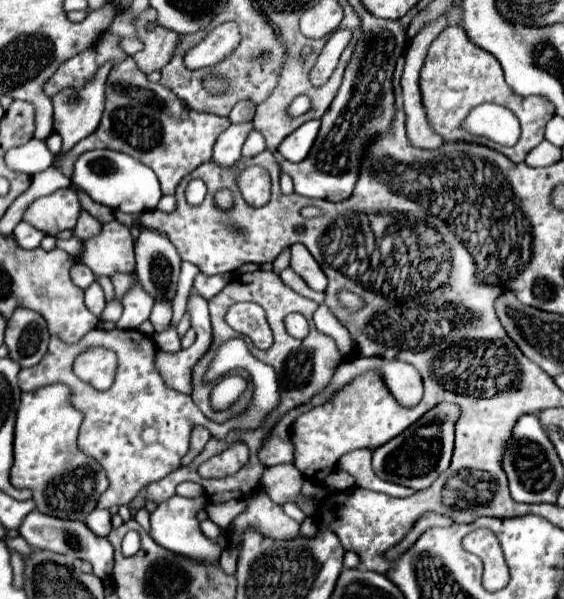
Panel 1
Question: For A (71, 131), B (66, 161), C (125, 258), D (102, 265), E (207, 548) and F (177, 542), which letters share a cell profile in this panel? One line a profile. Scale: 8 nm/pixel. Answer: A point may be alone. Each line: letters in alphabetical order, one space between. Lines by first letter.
A
B
C D
E F

